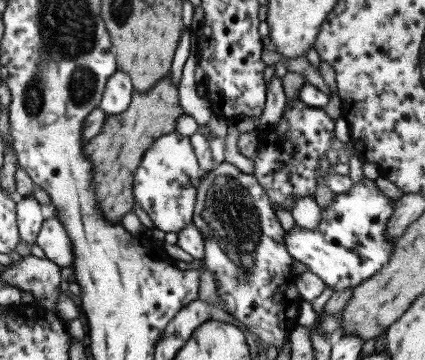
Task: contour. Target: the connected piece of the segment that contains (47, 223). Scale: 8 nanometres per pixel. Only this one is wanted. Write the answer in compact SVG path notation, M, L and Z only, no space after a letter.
M56 217L45 219L36 238L36 245L44 250L49 260L61 268L71 266L74 268L72 242L67 236L64 226Z

